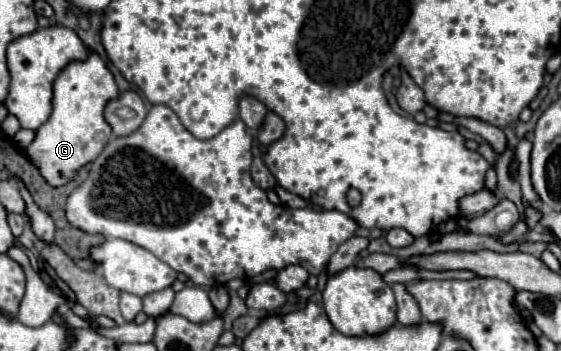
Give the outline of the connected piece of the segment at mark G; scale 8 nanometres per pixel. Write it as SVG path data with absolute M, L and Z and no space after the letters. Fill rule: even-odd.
M90 54L84 62L72 62L58 74L54 82L52 114L48 122L36 130L34 142L26 148L30 162L52 188L60 188L74 180L78 170L88 162L94 162L94 158L106 148L112 130L104 118L104 108L116 96L118 88L114 76L98 54Z

